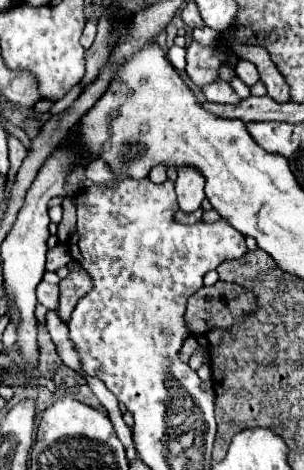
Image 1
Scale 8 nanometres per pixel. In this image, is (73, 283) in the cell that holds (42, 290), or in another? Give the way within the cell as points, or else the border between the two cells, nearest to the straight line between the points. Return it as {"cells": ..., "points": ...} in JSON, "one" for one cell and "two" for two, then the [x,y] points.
{"cells":"two","points":[[55,310],[57,308],[59,298],[58,285]]}

